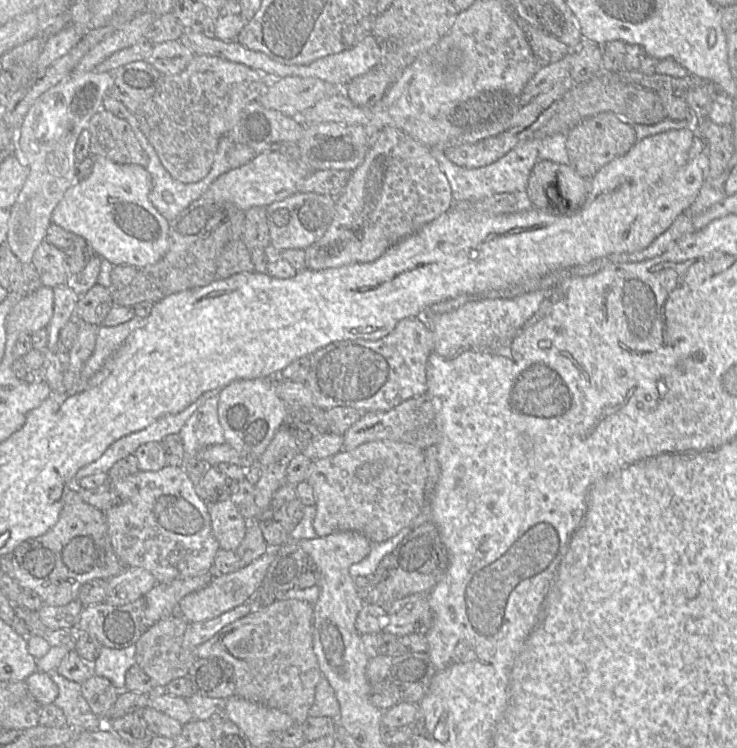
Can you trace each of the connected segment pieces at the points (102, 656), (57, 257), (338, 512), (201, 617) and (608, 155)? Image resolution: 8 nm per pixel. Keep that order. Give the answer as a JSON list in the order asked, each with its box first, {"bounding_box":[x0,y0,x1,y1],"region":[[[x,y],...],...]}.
[{"bounding_box":[92,646,136,691],"region":[[[136,646],[123,649],[101,647],[99,656],[92,663],[94,674],[107,678],[119,691],[125,690],[125,675],[136,665]]]},{"bounding_box":[32,240,71,288],"region":[[[46,240],[35,250],[32,264],[40,276],[42,286],[54,288],[71,281],[65,251]]]},{"bounding_box":[306,441,439,543],"region":[[[371,441],[353,450],[341,450],[331,457],[314,460],[306,479],[316,501],[313,528],[318,537],[355,531],[371,543],[384,542],[419,515],[439,477],[435,444],[419,448],[405,442]]]},{"bounding_box":[178,550,273,623],"region":[[[269,550],[245,567],[227,574],[215,575],[207,586],[184,596],[180,600],[178,603],[178,612],[180,616],[188,623],[207,621],[251,601],[260,587],[261,581],[273,557],[273,550]]]},{"bounding_box":[567,113,636,179],"region":[[[601,113],[579,123],[567,133],[569,164],[577,174],[591,179],[604,165],[626,154],[636,143],[633,123],[614,114]]]}]

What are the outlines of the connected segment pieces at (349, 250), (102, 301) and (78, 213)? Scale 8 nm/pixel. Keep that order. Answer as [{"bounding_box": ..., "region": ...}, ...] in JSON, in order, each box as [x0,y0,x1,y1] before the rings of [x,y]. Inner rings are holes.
[{"bounding_box":[304,127,453,270],"region":[[[385,127],[380,131],[364,161],[353,170],[346,187],[335,198],[335,215],[330,226],[319,240],[304,249],[306,265],[310,270],[373,262],[390,247],[447,211],[453,201],[450,184],[430,148],[394,127]]]},{"bounding_box":[76,283,113,326],"region":[[[97,283],[89,291],[81,294],[76,307],[76,319],[101,326],[113,306],[112,289]]]},{"bounding_box":[52,156,169,268],"region":[[[103,156],[90,157],[94,161],[92,173],[67,189],[53,210],[52,223],[85,238],[96,255],[115,266],[142,268],[158,262],[169,248],[169,221],[150,201],[151,174],[138,164],[119,164]]]}]

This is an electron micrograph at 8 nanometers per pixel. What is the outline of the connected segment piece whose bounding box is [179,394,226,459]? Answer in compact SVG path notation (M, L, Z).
M219 394L202 404L182 427L179 436L186 459L197 458L202 449L226 442L218 417L218 405Z

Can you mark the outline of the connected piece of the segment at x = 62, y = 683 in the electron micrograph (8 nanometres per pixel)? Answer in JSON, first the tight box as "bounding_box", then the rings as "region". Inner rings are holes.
{"bounding_box":[48,670,106,731],"region":[[[56,670],[48,674],[59,689],[53,704],[64,712],[67,726],[86,731],[95,731],[105,726],[106,719],[95,715],[83,697],[81,684],[68,680]]]}

